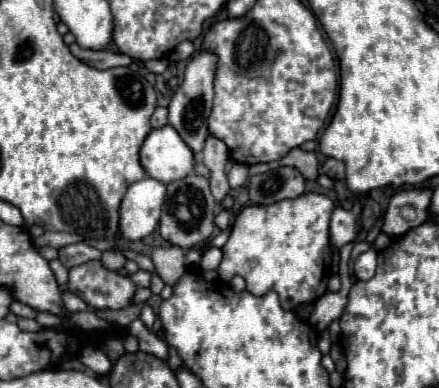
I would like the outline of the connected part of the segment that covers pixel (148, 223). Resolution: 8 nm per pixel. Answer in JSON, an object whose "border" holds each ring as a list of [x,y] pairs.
{"border":[[[143,178],[131,184],[119,208],[119,238],[135,242],[149,236],[159,222],[163,200],[163,182]]]}

